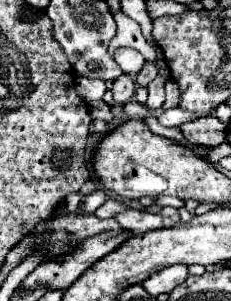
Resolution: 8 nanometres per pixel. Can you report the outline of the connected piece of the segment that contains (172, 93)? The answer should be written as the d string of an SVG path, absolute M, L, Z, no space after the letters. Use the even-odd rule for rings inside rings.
M169 80L169 82L165 84L165 92L167 92L167 100L165 100L165 104L163 104L163 110L175 108L175 106L179 104L179 96L181 96L181 92L179 92L179 86L177 86L177 82Z

